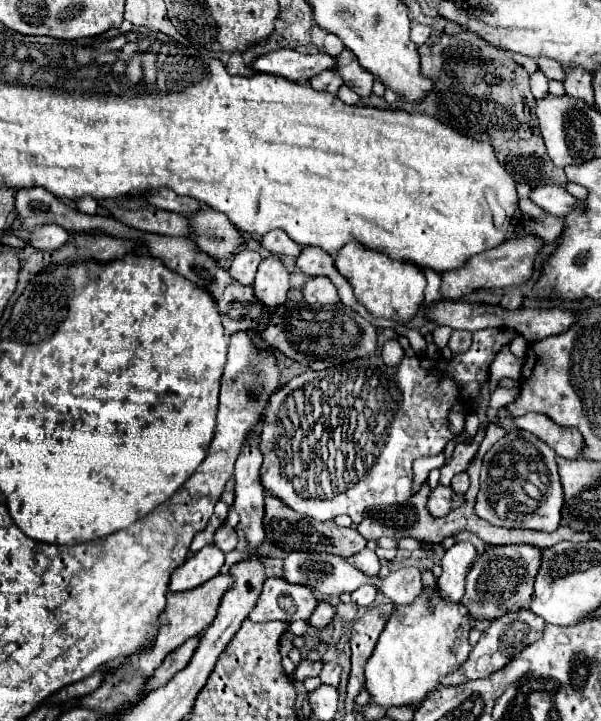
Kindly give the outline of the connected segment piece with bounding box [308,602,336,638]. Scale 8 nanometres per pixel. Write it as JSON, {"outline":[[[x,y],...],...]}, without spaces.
{"outline":[[[320,602],[318,604],[318,608],[314,610],[314,614],[310,616],[310,620],[308,620],[308,624],[310,624],[310,628],[314,630],[314,636],[318,638],[318,634],[324,630],[324,628],[328,628],[330,624],[332,624],[332,620],[334,620],[334,608],[330,608],[330,604],[326,604],[326,602]]]}

